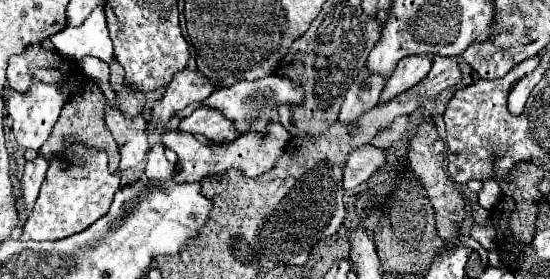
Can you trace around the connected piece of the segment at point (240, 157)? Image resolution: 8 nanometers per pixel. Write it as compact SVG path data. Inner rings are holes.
M274 121L268 129L270 129L270 131L268 131L268 137L266 137L264 143L260 141L260 137L258 137L256 133L252 133L252 135L238 137L236 141L232 141L232 143L226 145L226 147L222 147L222 145L218 145L218 147L208 147L208 145L202 145L202 143L200 143L194 135L190 135L190 133L166 131L166 133L162 135L162 143L164 143L166 147L174 149L174 151L178 153L178 157L180 157L178 169L174 171L174 177L172 177L172 179L176 179L176 181L194 181L194 179L206 177L206 175L212 173L212 171L214 171L214 173L216 173L216 171L220 173L220 171L232 169L232 167L242 169L248 177L260 177L260 175L266 173L272 165L276 165L278 157L284 153L286 145L290 143L290 133L288 133L280 123Z

